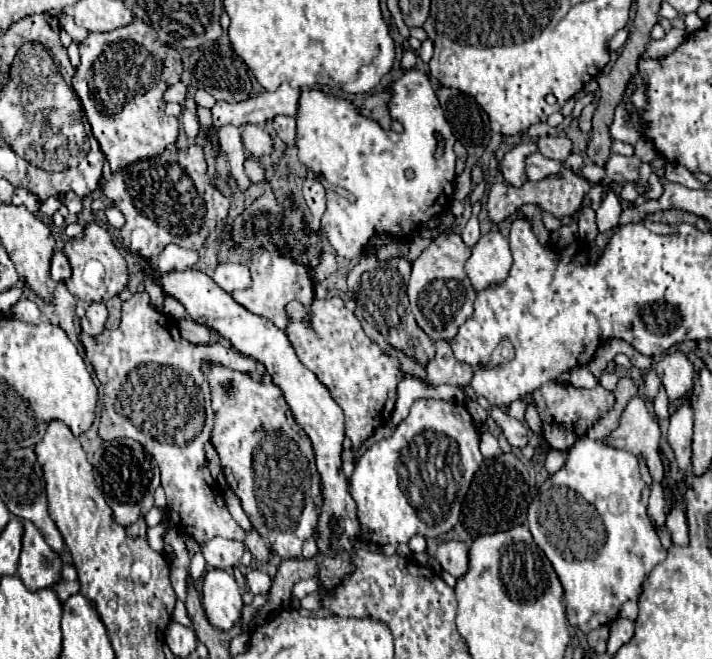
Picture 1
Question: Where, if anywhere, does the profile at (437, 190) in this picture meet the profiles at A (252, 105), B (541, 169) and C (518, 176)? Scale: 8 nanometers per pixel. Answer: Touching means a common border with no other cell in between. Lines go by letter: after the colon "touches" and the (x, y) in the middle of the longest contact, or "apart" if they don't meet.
A: touches (298, 101)
B: apart
C: apart

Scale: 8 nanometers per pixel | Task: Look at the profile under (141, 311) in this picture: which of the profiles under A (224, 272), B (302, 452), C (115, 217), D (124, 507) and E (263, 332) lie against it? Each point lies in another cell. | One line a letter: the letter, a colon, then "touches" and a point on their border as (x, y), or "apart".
A: apart
B: touches (209, 388)
C: apart
D: touches (143, 447)
E: touches (243, 354)

